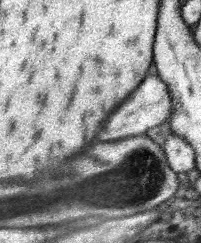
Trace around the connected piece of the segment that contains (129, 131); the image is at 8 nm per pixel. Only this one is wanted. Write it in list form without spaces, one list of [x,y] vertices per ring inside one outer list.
[[[147,76],[131,93],[131,97],[107,119],[107,125],[103,125],[103,133],[99,133],[97,141],[115,141],[115,139],[141,135],[148,129],[170,120],[171,116],[172,99],[167,84],[159,76]]]

